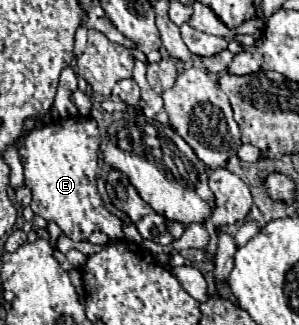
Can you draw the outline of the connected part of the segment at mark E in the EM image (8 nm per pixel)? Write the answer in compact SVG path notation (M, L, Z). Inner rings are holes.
M76 116L34 130L18 150L24 166L26 186L32 192L30 208L44 220L56 222L74 242L88 240L88 236L96 230L105 233L110 240L122 238L120 218L108 212L96 188L100 174L98 150L100 130L96 120L90 116Z

